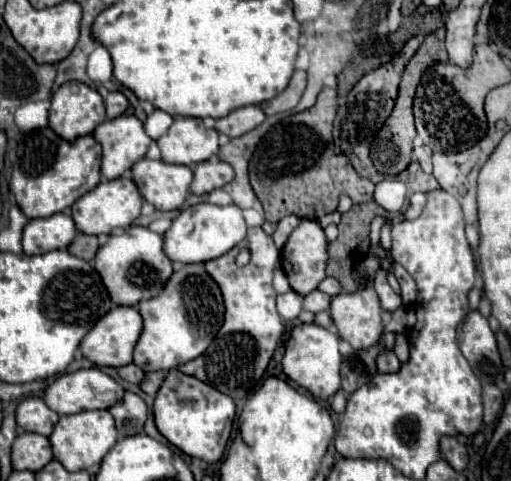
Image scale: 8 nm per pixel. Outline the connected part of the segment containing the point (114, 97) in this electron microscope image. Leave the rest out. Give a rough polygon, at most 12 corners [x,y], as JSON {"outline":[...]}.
{"outline":[[121,92],[105,98],[107,118],[117,118],[129,102]]}

